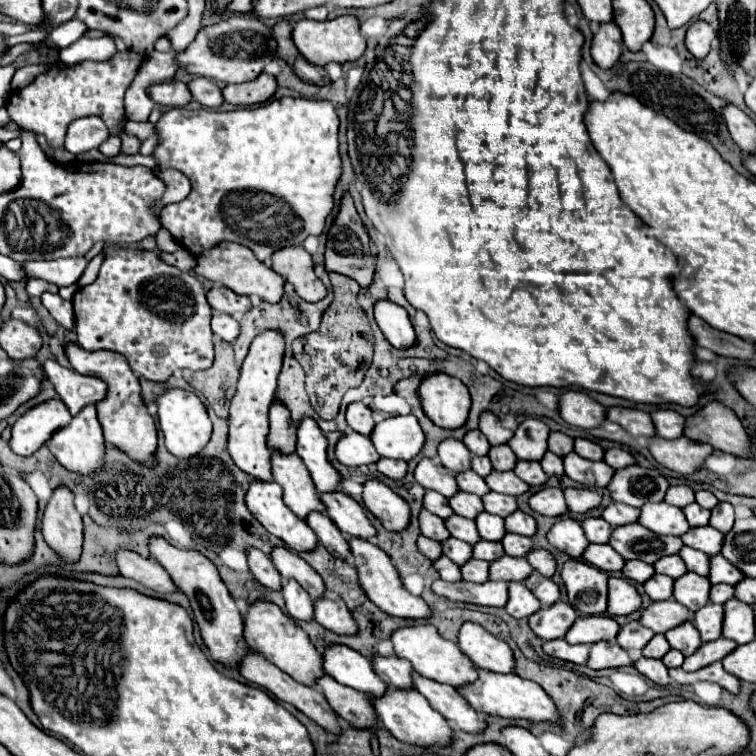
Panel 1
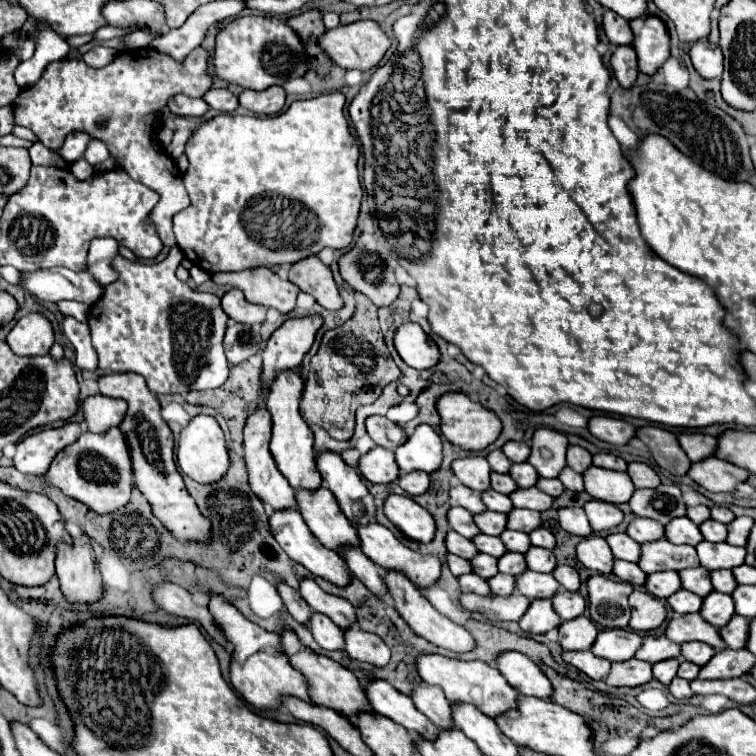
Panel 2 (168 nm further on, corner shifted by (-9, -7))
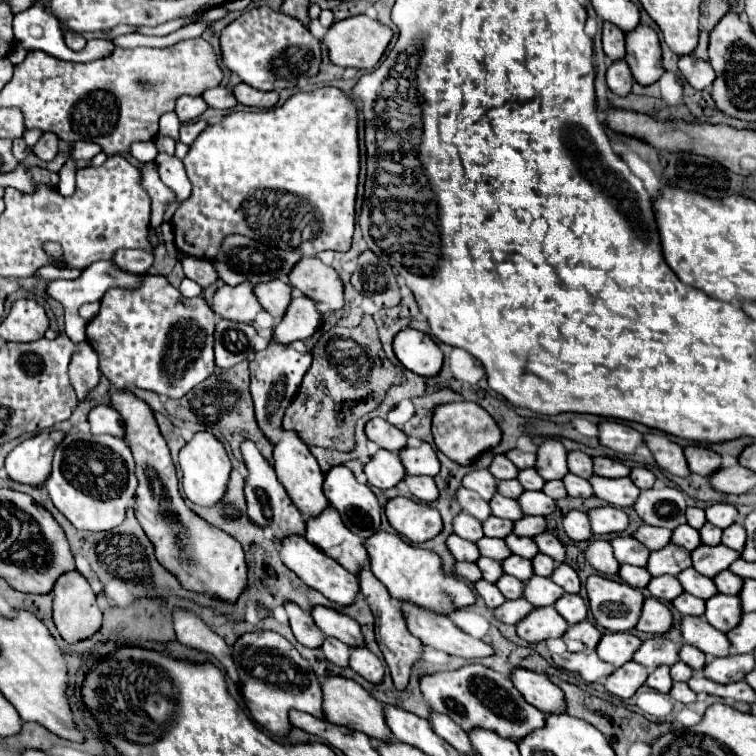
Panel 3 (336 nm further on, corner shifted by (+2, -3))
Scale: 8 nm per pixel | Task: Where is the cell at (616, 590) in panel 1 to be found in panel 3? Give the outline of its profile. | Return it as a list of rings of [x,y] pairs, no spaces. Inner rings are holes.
[[[647,598],[645,606],[643,606],[641,620],[635,628],[655,636],[655,634],[667,634],[671,630],[671,626],[673,626],[671,610],[657,598]]]

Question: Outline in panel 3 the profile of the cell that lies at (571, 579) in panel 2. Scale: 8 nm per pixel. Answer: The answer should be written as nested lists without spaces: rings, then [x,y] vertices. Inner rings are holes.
[[[559,564],[551,578],[553,578],[555,584],[559,584],[569,594],[579,594],[579,590],[581,590],[579,576],[577,576],[577,572],[569,564]]]

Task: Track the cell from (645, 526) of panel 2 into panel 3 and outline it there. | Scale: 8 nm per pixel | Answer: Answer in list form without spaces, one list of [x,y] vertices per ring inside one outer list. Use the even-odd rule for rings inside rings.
[[[641,526],[637,532],[635,532],[635,538],[639,542],[643,542],[649,550],[661,550],[665,548],[669,542],[671,542],[671,530],[665,530],[665,528],[653,528],[653,526]]]

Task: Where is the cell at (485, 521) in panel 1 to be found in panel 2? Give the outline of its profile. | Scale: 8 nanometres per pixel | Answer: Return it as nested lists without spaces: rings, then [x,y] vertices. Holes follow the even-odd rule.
[[[504,530],[500,534],[500,540],[504,542],[506,550],[510,550],[510,552],[524,554],[524,550],[528,550],[528,546],[530,546],[528,534],[526,532],[518,532],[518,530]]]

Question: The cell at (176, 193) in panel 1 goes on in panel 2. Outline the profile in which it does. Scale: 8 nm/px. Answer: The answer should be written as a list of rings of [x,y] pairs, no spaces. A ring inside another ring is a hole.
[[[154,48],[122,52],[104,68],[90,68],[82,60],[58,60],[48,64],[42,78],[34,86],[24,88],[14,100],[14,122],[30,128],[50,150],[58,150],[74,130],[84,130],[96,140],[106,142],[110,154],[120,158],[120,166],[136,182],[142,182],[160,194],[160,202],[148,218],[160,240],[172,248],[176,244],[172,216],[188,208],[190,198],[174,160],[170,160],[160,142],[156,142],[160,122],[154,114],[170,96],[186,94],[198,98],[210,84],[208,52],[204,48],[192,50],[182,64]]]

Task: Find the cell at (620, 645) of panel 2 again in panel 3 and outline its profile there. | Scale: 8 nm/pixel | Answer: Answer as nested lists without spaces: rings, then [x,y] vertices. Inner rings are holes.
[[[617,632],[605,634],[601,638],[601,646],[597,646],[597,654],[601,660],[613,664],[615,668],[633,660],[633,654],[641,646],[641,640],[631,632]]]

